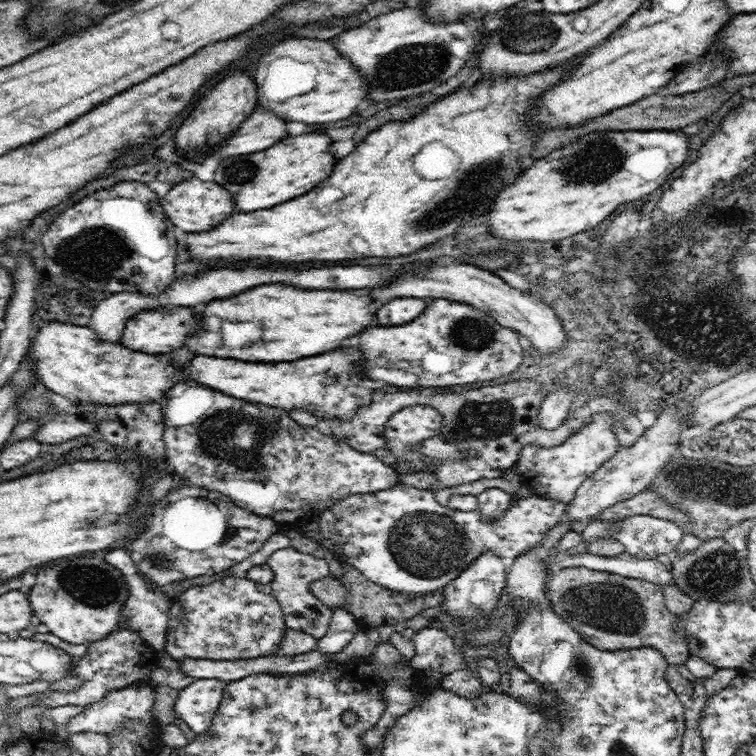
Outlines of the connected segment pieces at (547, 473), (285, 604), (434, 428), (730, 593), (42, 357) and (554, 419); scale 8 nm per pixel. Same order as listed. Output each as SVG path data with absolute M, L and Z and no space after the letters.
M600 412L592 416L592 422L584 424L563 444L551 448L527 445L522 448L519 460L511 469L519 474L520 484L528 487L531 494L548 500L556 500L568 505L576 494L577 488L600 466L603 466L621 448L616 437L617 417L613 412Z
M274 533L263 544L263 547L245 558L242 562L231 566L227 571L227 575L237 575L239 578L245 578L253 566L258 566L268 563L272 572L274 572L274 579L272 580L272 593L278 599L283 610L283 617L285 626L288 629L297 631L304 631L319 639L325 635L332 618L333 609L326 606L322 601L318 600L314 593L310 591L310 586L322 578L327 578L330 574L328 570L328 563L325 559L314 557L310 554L305 554L290 547L290 533Z
M406 406L388 415L384 435L397 462L411 464L415 473L430 473L430 458L416 452L420 442L440 434L442 416L432 406Z
M723 537L714 538L703 542L703 544L693 551L680 552L675 550L671 555L672 575L674 583L691 598L700 600L719 600L720 602L744 601L751 598L740 596L740 584L742 584L742 572L750 570L747 565L747 557L740 552L736 552L726 542Z
M50 322L46 328L38 330L32 352L28 353L39 382L55 394L77 400L76 404L80 406L84 402L110 406L146 404L150 400L160 400L176 384L176 376L186 380L184 372L178 372L168 358L132 352L122 344L100 342L88 325Z
M571 386L560 388L560 390L552 392L543 398L538 413L538 422L542 428L554 430L567 418L575 390Z

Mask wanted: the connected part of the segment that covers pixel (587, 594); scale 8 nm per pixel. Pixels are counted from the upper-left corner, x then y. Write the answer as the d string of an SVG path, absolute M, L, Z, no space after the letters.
M585 566L549 570L547 597L551 607L592 646L601 651L650 647L660 650L669 665L684 665L691 655L686 635L676 631L676 615L665 605L662 585Z

